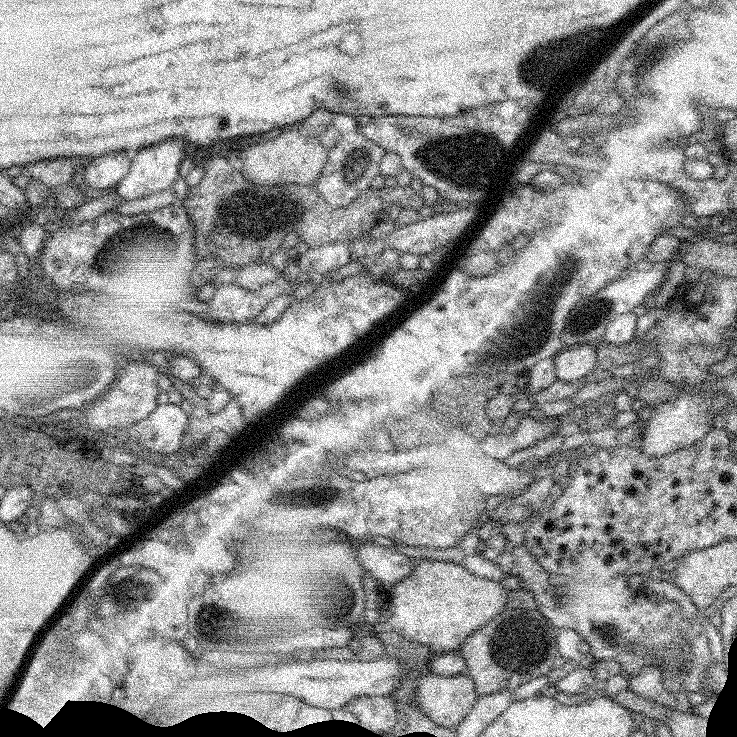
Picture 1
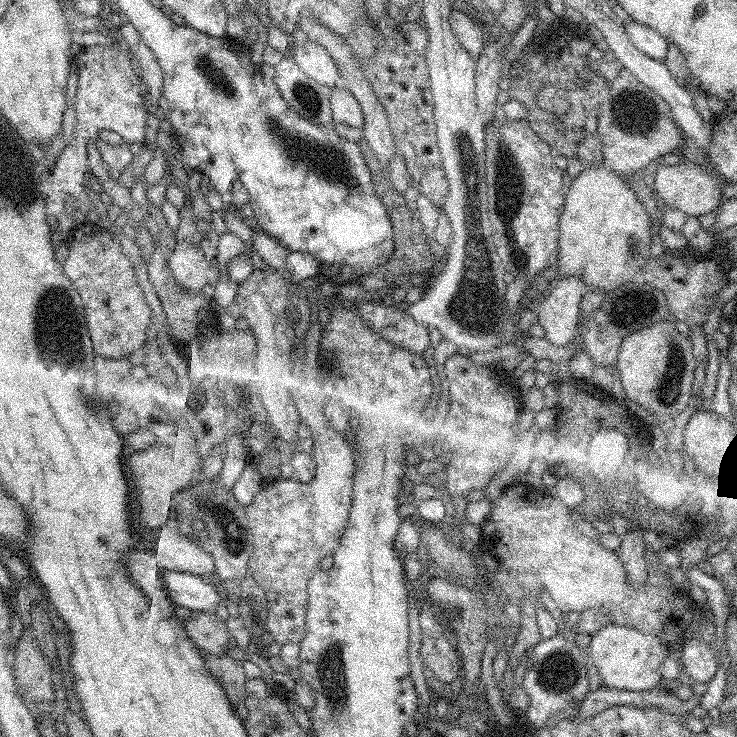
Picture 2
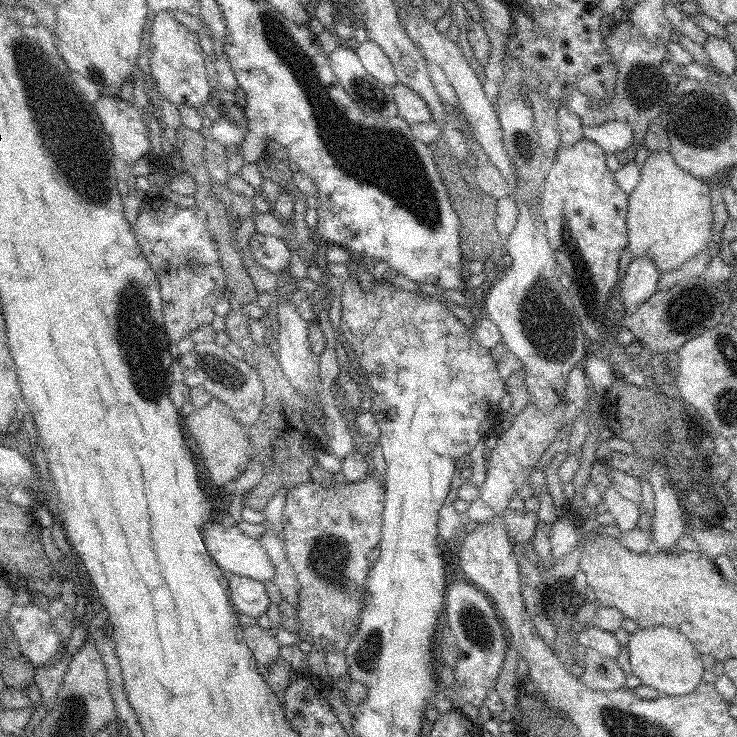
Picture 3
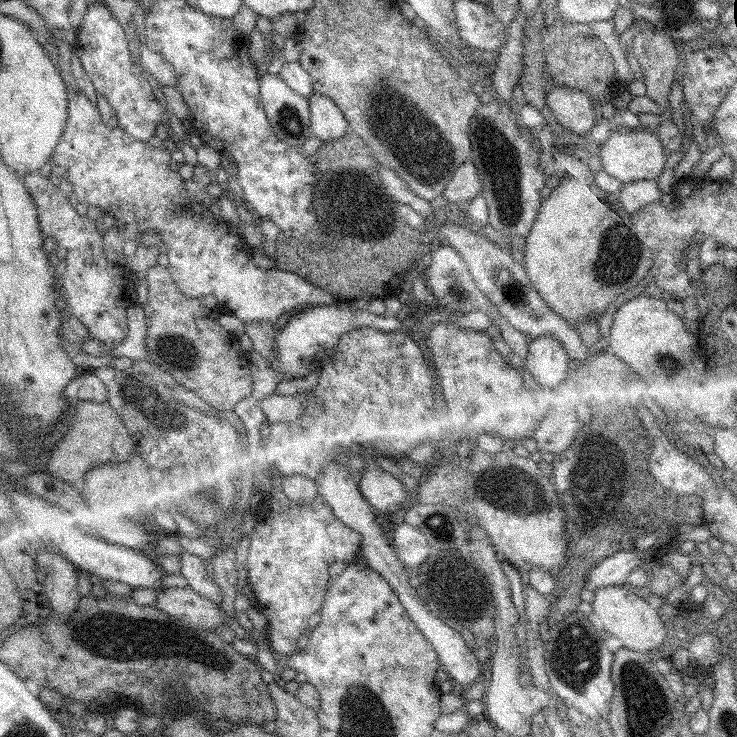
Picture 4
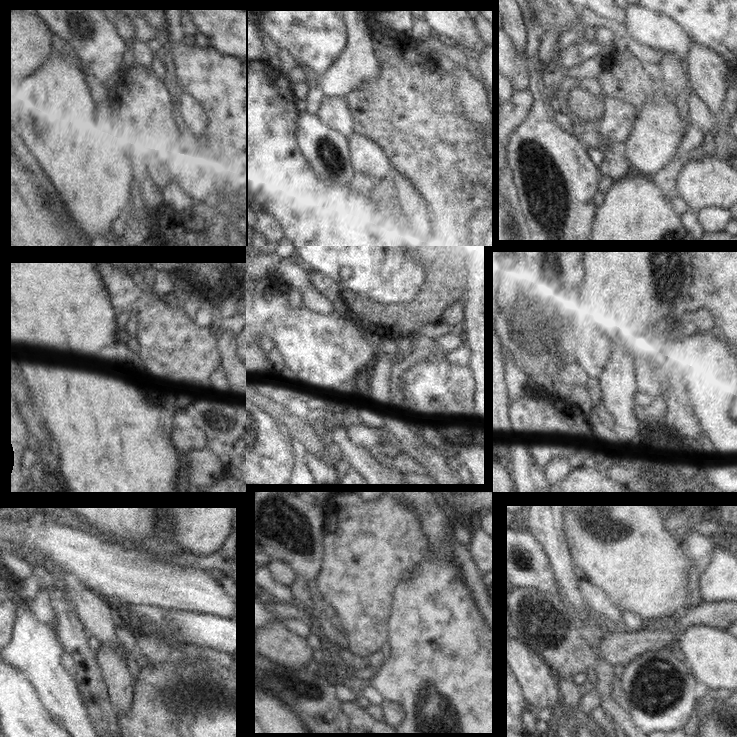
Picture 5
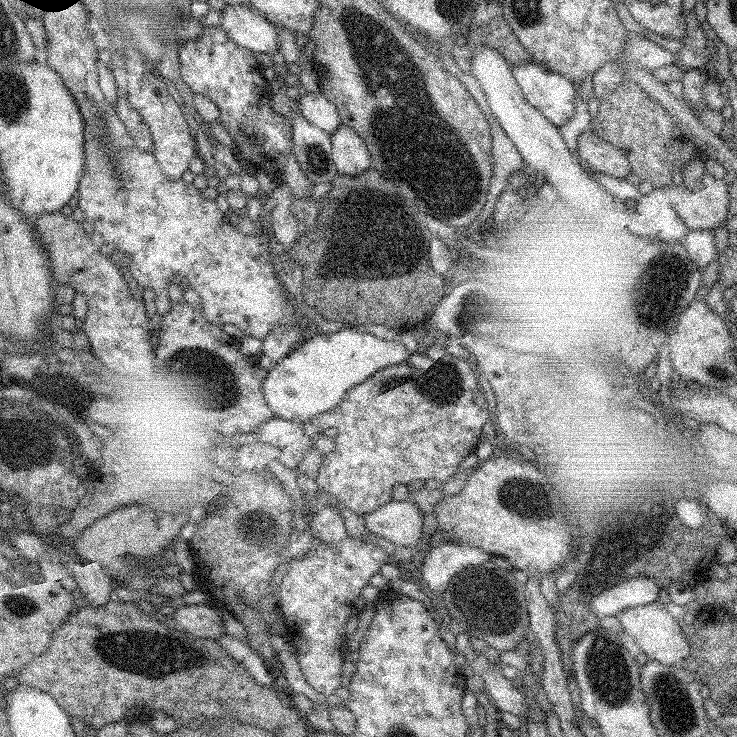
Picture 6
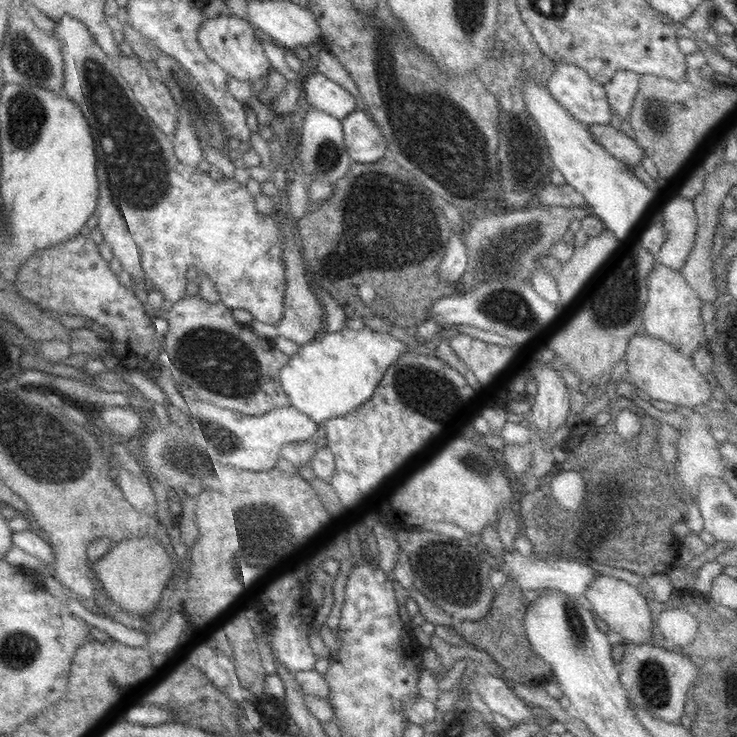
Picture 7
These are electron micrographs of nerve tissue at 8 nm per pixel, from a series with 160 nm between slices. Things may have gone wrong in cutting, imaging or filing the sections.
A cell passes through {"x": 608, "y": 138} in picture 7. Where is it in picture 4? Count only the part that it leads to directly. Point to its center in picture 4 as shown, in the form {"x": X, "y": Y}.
{"x": 572, "y": 108}

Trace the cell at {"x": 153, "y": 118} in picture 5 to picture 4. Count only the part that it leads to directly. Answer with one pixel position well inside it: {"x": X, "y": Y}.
{"x": 100, "y": 42}

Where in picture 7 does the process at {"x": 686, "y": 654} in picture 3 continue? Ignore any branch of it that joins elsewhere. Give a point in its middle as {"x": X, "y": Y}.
{"x": 617, "y": 603}

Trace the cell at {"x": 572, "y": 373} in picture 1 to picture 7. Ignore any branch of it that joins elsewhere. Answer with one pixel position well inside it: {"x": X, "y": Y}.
{"x": 364, "y": 141}

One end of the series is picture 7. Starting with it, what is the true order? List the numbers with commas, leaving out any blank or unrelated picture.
7, 6, 4, 5, 2, 3, 1

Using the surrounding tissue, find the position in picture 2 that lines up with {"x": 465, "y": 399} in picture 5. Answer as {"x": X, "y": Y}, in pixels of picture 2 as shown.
{"x": 406, "y": 359}

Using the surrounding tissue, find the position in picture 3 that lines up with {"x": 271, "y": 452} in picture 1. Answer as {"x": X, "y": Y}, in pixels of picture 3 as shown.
{"x": 546, "y": 366}

